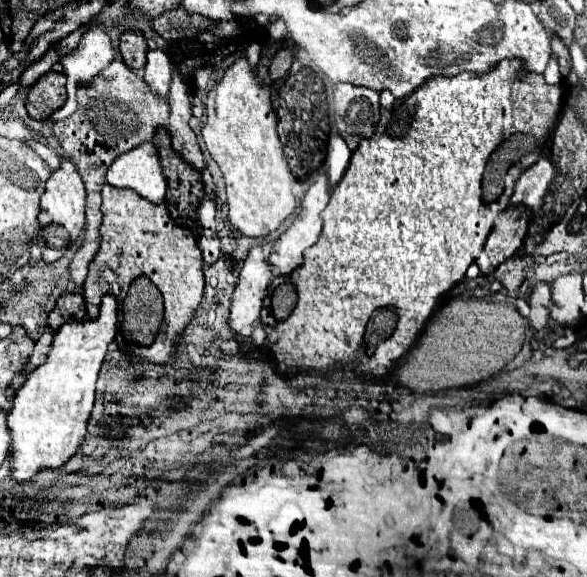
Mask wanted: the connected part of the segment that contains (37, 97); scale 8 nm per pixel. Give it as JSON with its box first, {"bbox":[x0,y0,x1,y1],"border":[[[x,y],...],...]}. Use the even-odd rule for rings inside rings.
{"bbox":[25,70,65,120],"border":[[[49,70],[29,88],[25,106],[31,118],[45,120],[49,118],[49,114],[53,114],[65,104],[65,98],[65,74]]]}

